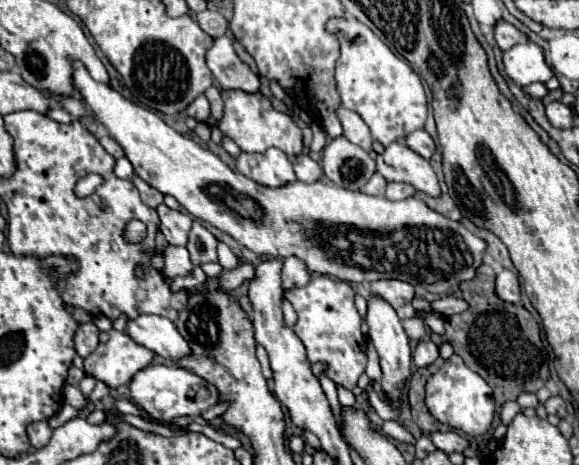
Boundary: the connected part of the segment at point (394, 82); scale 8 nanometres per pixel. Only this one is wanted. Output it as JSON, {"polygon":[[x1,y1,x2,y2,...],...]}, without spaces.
{"polygon":[[336,18,332,22,332,30,340,32,340,58,336,62,336,84,342,98,342,106,362,116,362,120,368,124,372,132,372,138,388,146,390,142,406,138,416,128,424,128,428,112,426,92,422,88,418,74,410,68,410,64,406,60,400,60,368,26,360,24,354,18]]}

